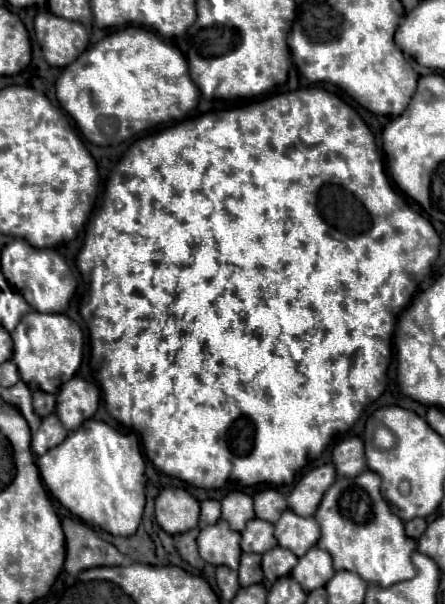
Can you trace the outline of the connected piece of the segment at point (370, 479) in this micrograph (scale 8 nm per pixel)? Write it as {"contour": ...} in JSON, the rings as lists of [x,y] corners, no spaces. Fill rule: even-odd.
{"contour":[[[364,470],[356,478],[338,478],[324,494],[314,518],[322,530],[318,546],[330,552],[334,570],[356,572],[362,580],[378,586],[392,586],[414,578],[416,570],[410,556],[416,550],[416,540],[406,536],[404,522],[382,498],[380,478],[372,470]]]}

